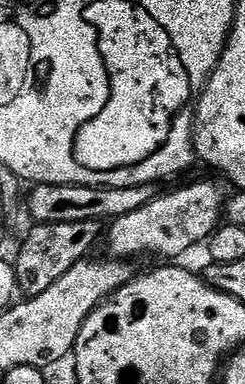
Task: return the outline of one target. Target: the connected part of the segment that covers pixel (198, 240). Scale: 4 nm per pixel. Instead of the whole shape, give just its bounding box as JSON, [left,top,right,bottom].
[107,180,227,258]

